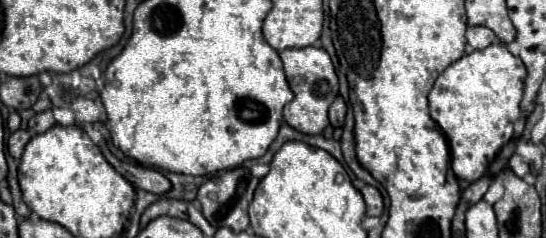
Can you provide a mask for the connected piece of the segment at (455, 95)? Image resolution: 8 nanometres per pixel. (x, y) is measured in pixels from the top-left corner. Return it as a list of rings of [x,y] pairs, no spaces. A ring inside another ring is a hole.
[[[503,42],[475,50],[445,68],[429,92],[431,118],[443,130],[451,148],[451,168],[457,178],[475,182],[495,160],[503,144],[513,136],[513,124],[521,116],[521,98],[527,70]]]

